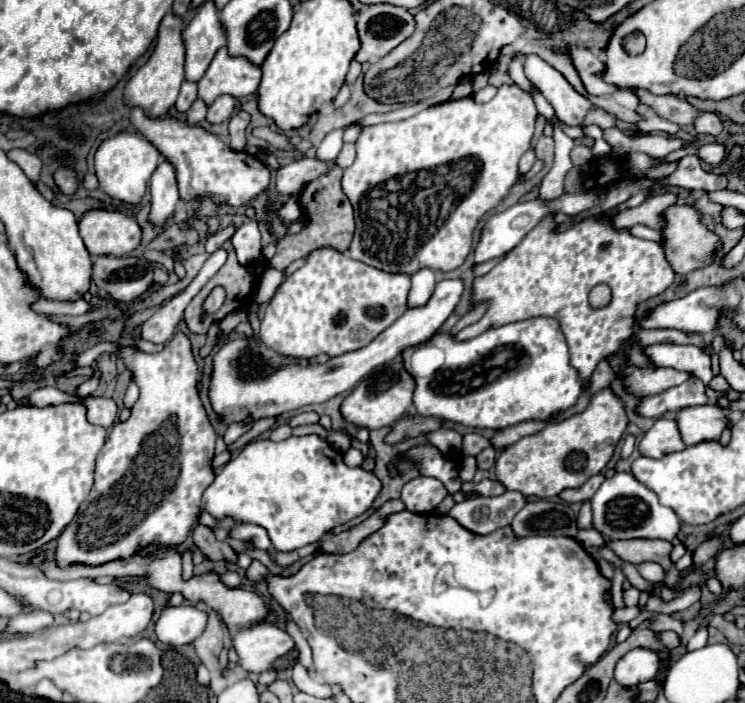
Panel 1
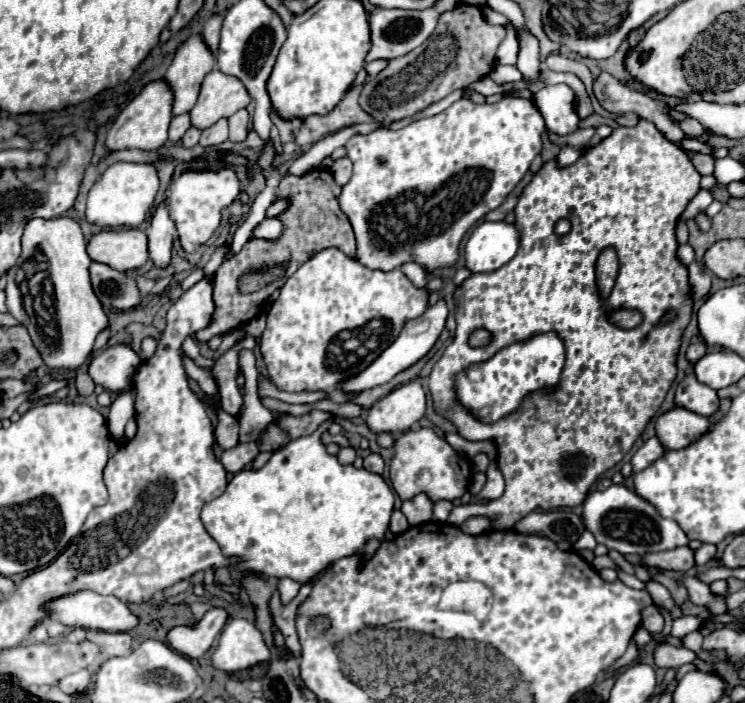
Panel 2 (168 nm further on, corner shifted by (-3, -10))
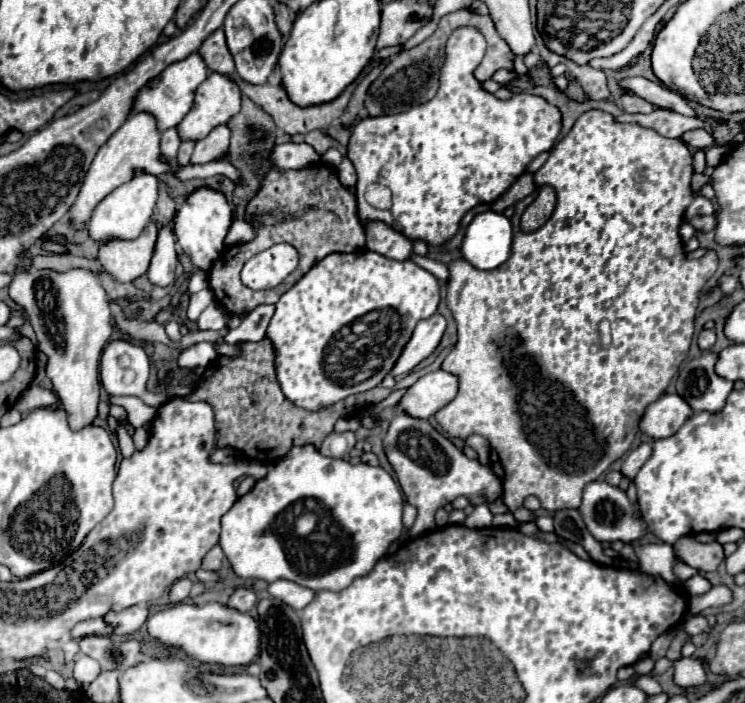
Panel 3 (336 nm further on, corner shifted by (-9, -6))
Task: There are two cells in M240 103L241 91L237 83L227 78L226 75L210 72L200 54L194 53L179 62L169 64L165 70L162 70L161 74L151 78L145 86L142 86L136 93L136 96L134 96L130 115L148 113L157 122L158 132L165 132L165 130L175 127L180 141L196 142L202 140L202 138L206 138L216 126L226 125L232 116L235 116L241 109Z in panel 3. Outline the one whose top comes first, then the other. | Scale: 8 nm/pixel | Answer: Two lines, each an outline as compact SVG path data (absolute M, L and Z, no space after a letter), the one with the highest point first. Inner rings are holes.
M198 53L190 54L188 58L169 64L165 70L162 70L161 74L151 78L145 86L138 90L136 96L134 96L130 115L150 114L157 122L157 129L160 133L178 126L194 103L196 89L208 78L209 73L206 63Z
M210 72L208 78L196 89L194 103L188 114L175 127L180 141L196 142L206 138L212 129L222 124L226 125L232 116L235 116L241 109L240 103L241 91L237 83L227 78L226 75Z

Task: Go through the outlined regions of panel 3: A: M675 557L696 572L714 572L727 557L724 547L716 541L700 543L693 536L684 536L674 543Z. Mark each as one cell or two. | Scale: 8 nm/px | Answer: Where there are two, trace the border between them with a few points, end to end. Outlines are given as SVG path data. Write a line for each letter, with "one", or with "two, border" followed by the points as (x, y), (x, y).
A: one

